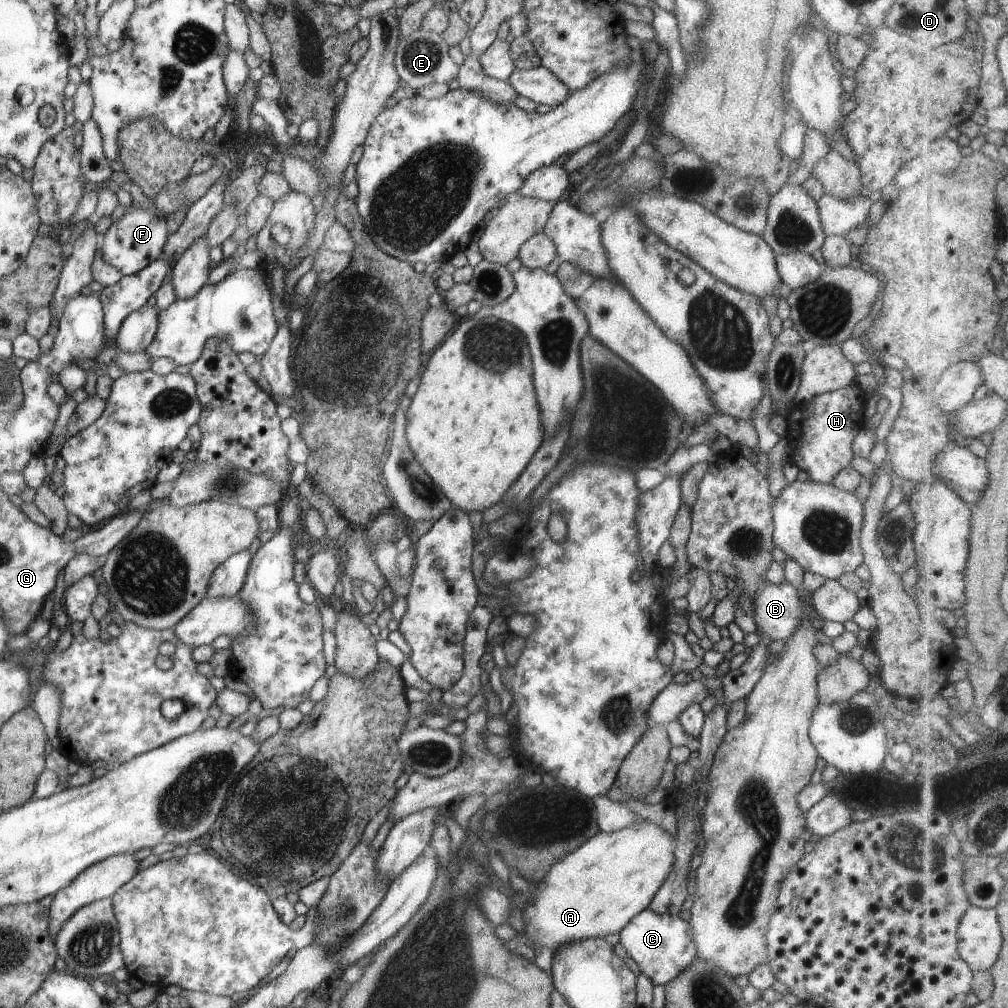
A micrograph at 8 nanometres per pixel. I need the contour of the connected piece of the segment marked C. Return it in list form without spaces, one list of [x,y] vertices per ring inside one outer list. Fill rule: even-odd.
[[[648,907],[634,914],[633,918],[619,931],[619,942],[625,949],[626,956],[634,960],[640,972],[647,976],[654,985],[664,985],[689,966],[695,954],[695,946],[691,937],[691,926],[689,922],[683,921],[677,916],[661,915],[651,912]]]

